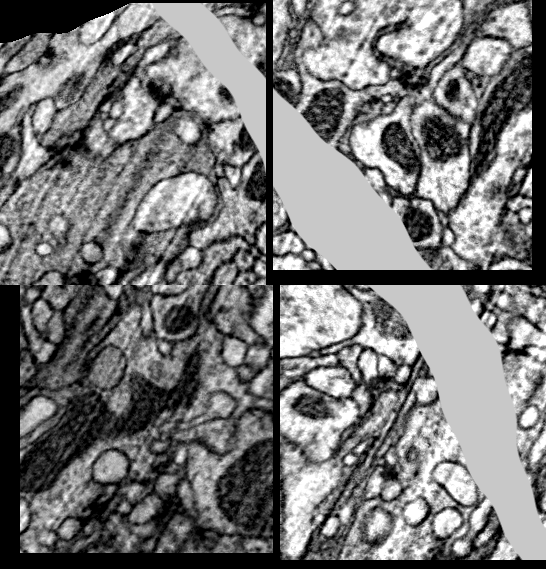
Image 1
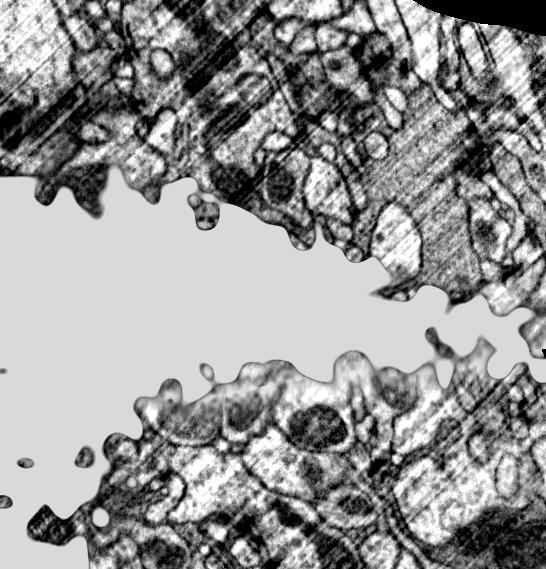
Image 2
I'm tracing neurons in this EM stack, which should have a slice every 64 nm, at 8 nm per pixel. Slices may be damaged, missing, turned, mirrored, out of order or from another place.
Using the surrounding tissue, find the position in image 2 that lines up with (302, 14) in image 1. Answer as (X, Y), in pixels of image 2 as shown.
(484, 397)

